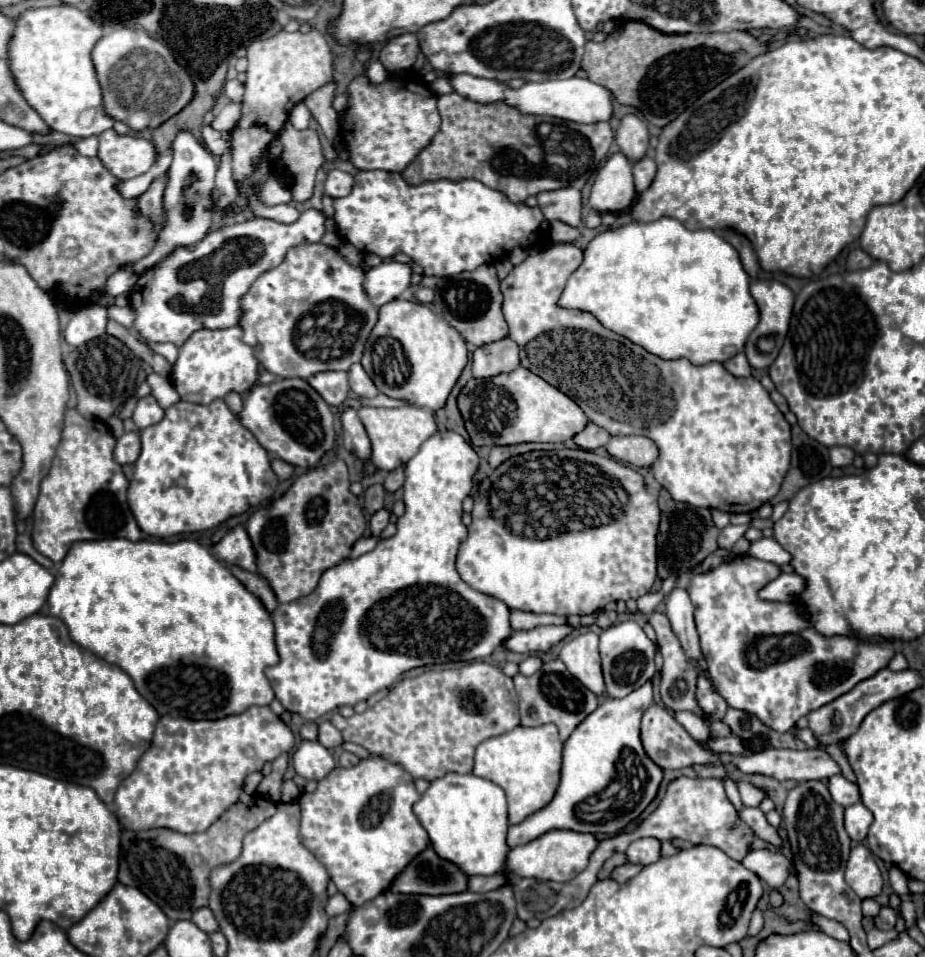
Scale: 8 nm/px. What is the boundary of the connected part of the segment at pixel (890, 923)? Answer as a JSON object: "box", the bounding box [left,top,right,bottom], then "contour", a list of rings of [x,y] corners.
{"box":[875,906,897,928],"contour":[[[885,906],[885,908],[881,908],[879,916],[875,918],[875,926],[877,928],[893,928],[895,920],[897,920],[897,912],[891,906]]]}

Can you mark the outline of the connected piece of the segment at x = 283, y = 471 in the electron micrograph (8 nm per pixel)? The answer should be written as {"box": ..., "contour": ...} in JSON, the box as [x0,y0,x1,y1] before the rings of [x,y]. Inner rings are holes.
{"box":[271,458,293,480],"contour":[[[273,458],[273,460],[271,460],[271,468],[273,468],[273,472],[277,474],[279,480],[287,480],[287,478],[291,478],[291,474],[293,474],[293,466],[287,464],[287,462],[283,462],[281,458]]]}

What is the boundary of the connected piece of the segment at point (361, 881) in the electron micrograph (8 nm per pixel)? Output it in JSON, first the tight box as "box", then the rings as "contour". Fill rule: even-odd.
{"box":[299,756,427,906],"contour":[[[369,756],[353,768],[335,768],[319,780],[315,792],[299,798],[301,844],[327,868],[337,890],[353,906],[363,906],[387,890],[395,874],[427,848],[427,830],[411,810],[417,800],[411,774],[379,756]]]}

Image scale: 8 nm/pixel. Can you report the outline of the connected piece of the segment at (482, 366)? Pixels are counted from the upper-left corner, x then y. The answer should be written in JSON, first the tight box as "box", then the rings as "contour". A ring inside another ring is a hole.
{"box":[473,338,519,378],"contour":[[[511,338],[483,346],[473,354],[473,376],[493,378],[503,372],[513,372],[519,366],[519,346]]]}

